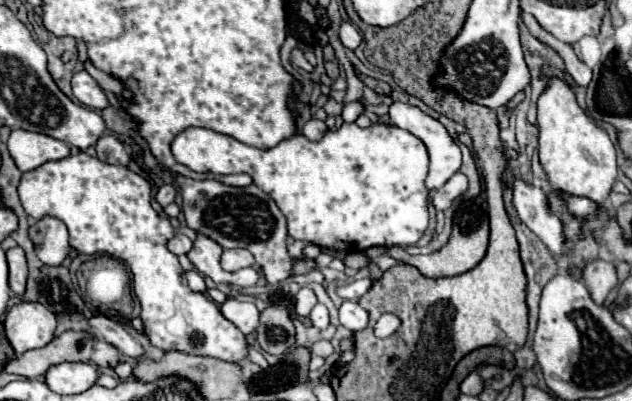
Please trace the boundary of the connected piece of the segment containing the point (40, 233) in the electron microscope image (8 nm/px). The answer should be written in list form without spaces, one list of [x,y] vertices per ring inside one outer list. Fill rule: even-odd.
[[[54,216],[40,218],[34,226],[30,226],[28,236],[34,242],[36,256],[44,264],[58,266],[64,262],[70,250],[70,244],[68,244],[66,224],[60,218],[54,218]]]

